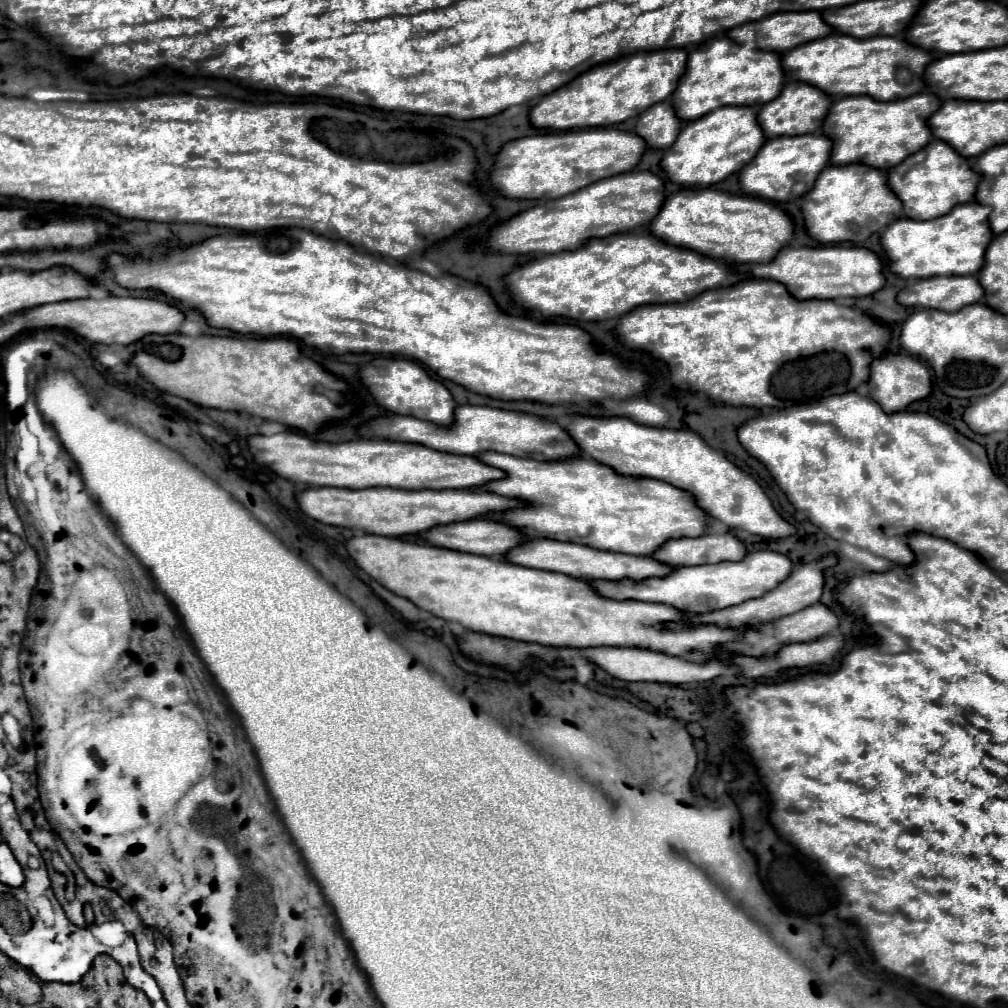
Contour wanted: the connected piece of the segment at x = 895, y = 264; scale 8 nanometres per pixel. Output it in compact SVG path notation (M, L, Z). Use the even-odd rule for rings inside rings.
M972 201L954 207L948 215L930 221L894 221L880 235L882 247L888 253L890 269L904 279L928 279L936 275L976 275L976 271L980 271L980 263L984 263L984 247L988 247L994 237L988 215L988 207Z

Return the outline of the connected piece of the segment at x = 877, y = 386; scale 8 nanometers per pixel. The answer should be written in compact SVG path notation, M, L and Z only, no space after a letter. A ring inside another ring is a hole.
M884 355L872 361L870 365L870 381L868 381L868 389L870 389L870 397L880 403L884 407L884 411L904 411L906 407L910 407L916 401L924 401L928 397L932 397L932 379L930 379L930 371L924 363L920 363L914 357L908 355Z

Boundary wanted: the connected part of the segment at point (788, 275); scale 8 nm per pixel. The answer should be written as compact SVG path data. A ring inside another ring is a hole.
M788 247L768 265L746 263L734 267L742 273L750 273L756 279L774 279L784 283L796 299L868 297L886 285L882 259L864 247Z

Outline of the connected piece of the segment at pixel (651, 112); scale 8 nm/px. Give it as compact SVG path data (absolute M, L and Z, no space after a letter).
M666 99L664 103L656 103L656 107L650 107L638 117L636 133L644 137L648 147L668 149L672 147L672 139L676 139L676 131L680 131L682 125L684 121L676 115L672 101Z

